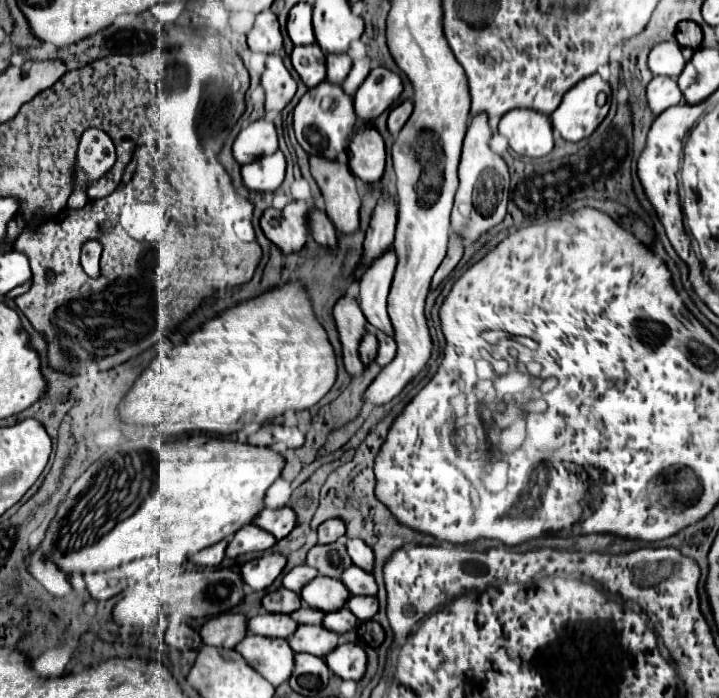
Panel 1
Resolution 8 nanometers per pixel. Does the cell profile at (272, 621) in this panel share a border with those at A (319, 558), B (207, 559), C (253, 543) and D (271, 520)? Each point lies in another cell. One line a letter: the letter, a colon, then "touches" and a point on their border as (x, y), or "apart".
A: apart
B: apart
C: apart
D: apart

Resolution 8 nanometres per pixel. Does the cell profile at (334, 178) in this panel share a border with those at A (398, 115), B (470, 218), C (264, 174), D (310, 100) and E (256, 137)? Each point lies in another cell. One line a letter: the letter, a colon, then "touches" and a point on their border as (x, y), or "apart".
A: apart
B: apart
C: apart
D: touches (323, 157)
E: apart

